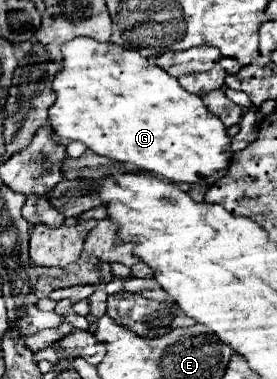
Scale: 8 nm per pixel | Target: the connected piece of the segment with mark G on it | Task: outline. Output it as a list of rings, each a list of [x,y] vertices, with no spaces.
[[[74,38],[66,42],[60,52],[62,68],[52,80],[56,102],[50,106],[48,116],[50,126],[58,136],[78,140],[100,156],[128,162],[172,182],[214,184],[226,174],[232,154],[224,124],[206,110],[200,96],[188,94],[176,78],[166,74],[166,70],[160,70],[150,58],[140,56],[138,50],[128,50],[112,42],[94,42],[92,38]]]

